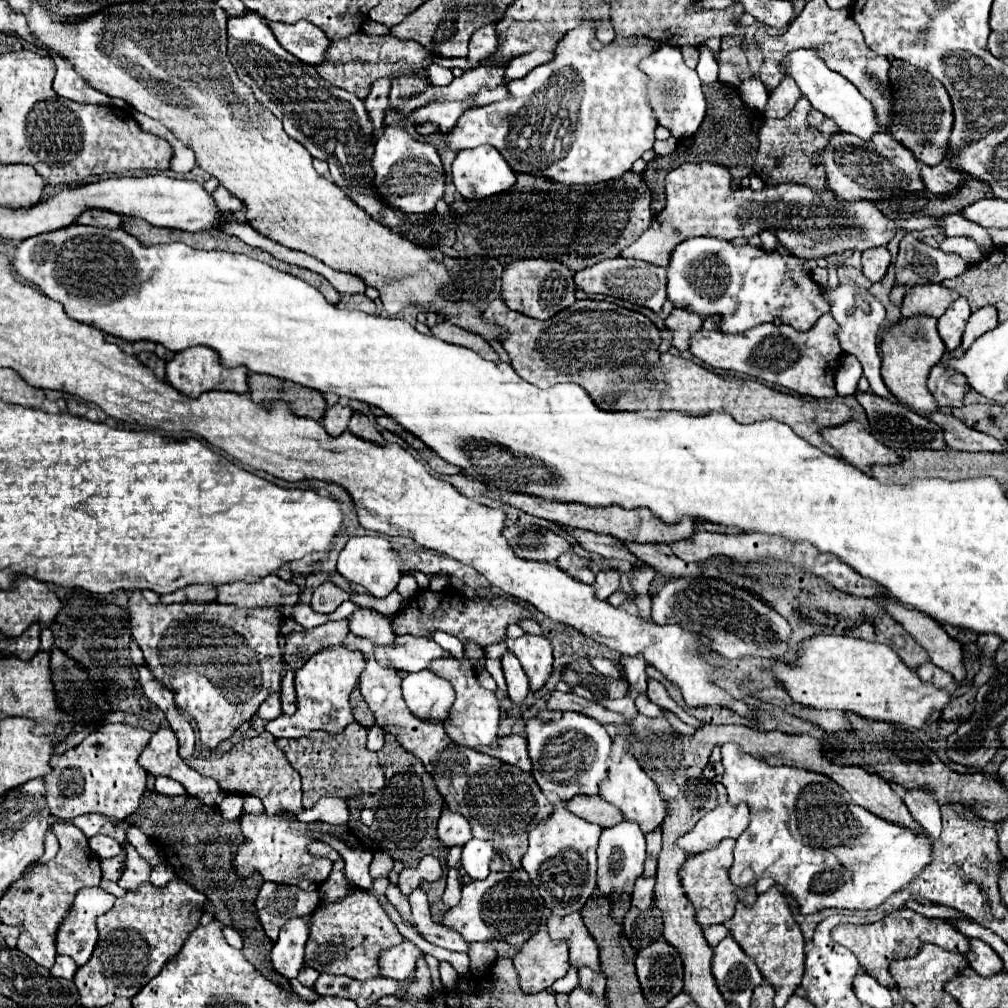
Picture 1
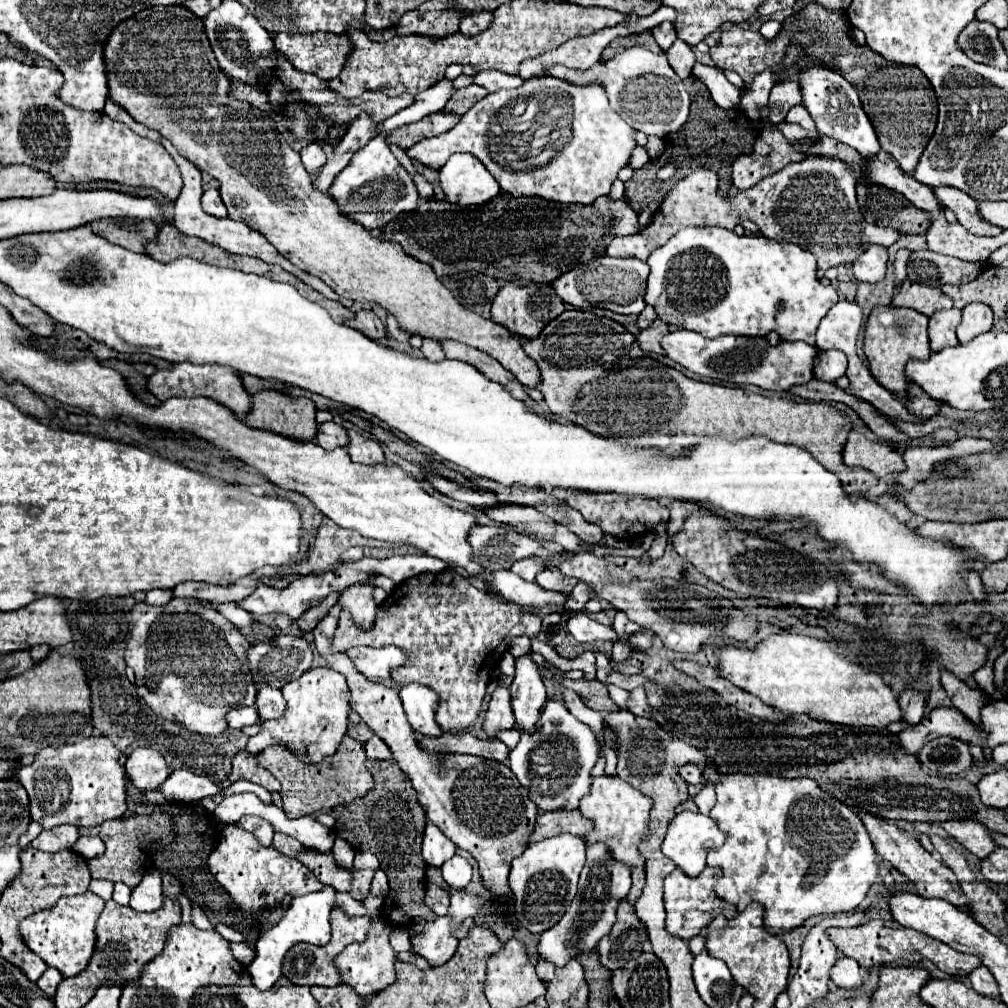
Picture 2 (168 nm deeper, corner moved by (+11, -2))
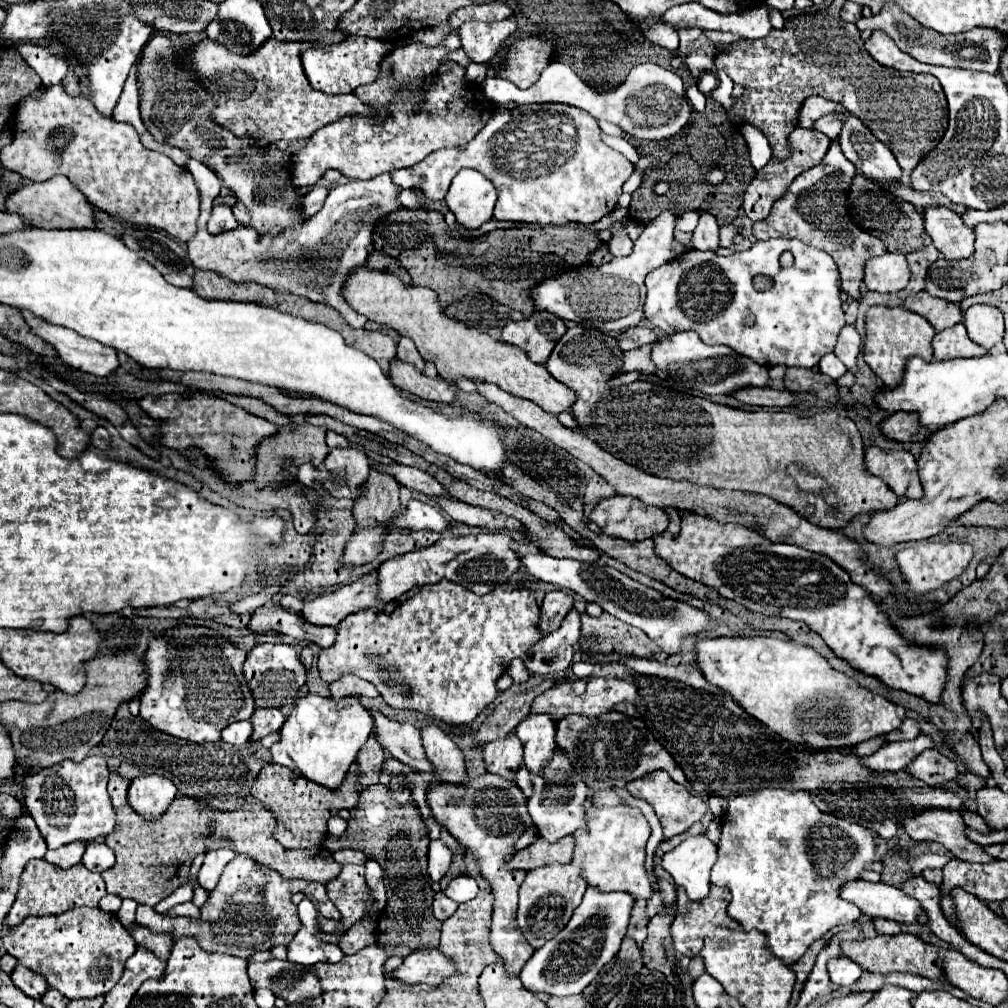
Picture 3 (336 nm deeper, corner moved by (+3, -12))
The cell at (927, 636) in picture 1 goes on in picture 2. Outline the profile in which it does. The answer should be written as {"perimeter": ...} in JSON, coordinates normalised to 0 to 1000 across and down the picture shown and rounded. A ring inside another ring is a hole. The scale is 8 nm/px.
{"perimeter":[[[933,665],[933,677],[944,698],[964,716],[972,716],[972,702],[978,698],[972,685],[960,683],[954,675],[950,675],[946,669],[940,669],[938,665]]]}

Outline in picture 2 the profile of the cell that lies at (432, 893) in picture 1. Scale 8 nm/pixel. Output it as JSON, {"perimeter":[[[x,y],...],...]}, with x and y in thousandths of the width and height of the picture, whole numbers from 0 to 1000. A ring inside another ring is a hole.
{"perimeter":[[[365,754],[363,756],[367,768],[371,770],[371,782],[361,790],[351,794],[349,798],[333,800],[329,810],[333,812],[331,827],[349,837],[351,843],[365,843],[375,849],[379,863],[387,875],[387,887],[391,895],[381,895],[377,909],[387,919],[407,919],[413,909],[421,909],[423,913],[431,913],[433,907],[421,897],[423,883],[423,861],[417,847],[419,827],[423,819],[423,806],[415,796],[415,788],[409,782],[405,770],[393,760],[393,756],[381,754]]]}

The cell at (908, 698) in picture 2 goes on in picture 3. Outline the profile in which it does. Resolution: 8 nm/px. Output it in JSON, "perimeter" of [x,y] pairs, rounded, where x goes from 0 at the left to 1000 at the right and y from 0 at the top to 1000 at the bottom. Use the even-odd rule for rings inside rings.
{"perimeter":[[[899,712],[899,714],[895,716],[895,722],[889,724],[889,726],[877,728],[877,734],[879,734],[879,736],[887,736],[887,734],[905,734],[905,732],[909,732],[911,728],[913,728],[911,716],[905,714],[905,712]]]}

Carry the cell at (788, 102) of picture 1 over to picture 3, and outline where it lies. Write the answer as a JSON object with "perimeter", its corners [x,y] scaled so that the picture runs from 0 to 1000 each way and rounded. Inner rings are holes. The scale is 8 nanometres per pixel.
{"perimeter":[[[804,95],[796,107],[794,107],[794,125],[796,127],[806,127],[806,123],[815,117],[817,113],[825,113],[833,109],[829,101],[823,101],[819,97],[813,97],[813,95]]]}

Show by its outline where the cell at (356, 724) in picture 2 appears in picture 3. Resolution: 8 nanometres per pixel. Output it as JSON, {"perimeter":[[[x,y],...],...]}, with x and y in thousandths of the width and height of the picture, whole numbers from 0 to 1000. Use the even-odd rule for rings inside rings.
{"perimeter":[[[369,728],[365,732],[365,736],[361,738],[361,742],[357,744],[357,748],[355,748],[355,760],[357,760],[355,766],[359,768],[357,770],[359,772],[357,786],[375,776],[375,770],[377,770],[379,758],[381,758],[381,752],[383,752],[383,748],[379,746],[379,740],[375,738],[373,730]]]}

